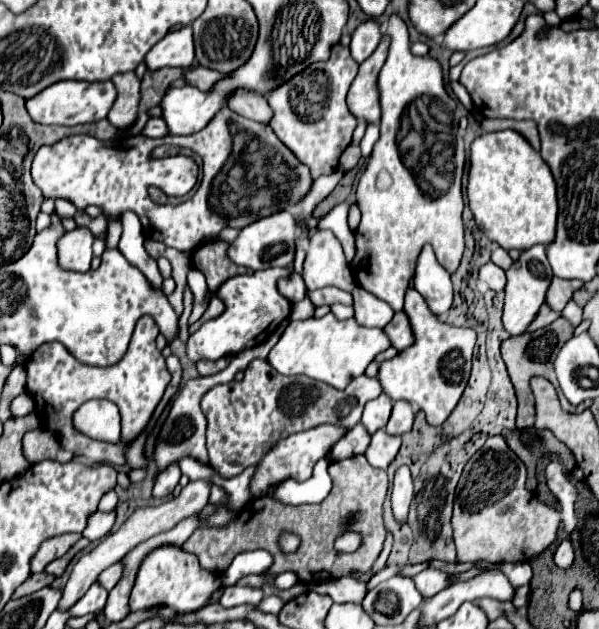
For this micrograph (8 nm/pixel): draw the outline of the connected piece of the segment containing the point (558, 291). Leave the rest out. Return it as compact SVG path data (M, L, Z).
M551 278L551 284L545 294L545 304L551 306L551 310L561 312L565 304L571 300L571 294L581 288L581 280L563 280L563 278Z

